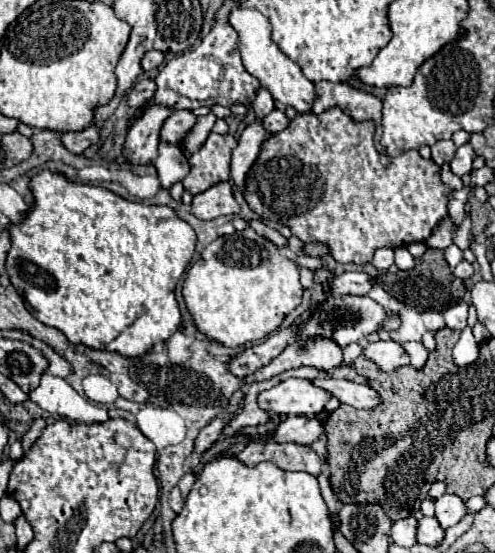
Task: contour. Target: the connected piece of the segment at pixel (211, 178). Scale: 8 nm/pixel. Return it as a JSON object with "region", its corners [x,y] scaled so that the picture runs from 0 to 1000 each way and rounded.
{"region":[[[424,241],[416,259],[380,288],[384,313],[368,327],[372,342],[400,353],[432,331],[457,327],[465,320],[465,273],[473,262],[477,251],[465,241]]]}

